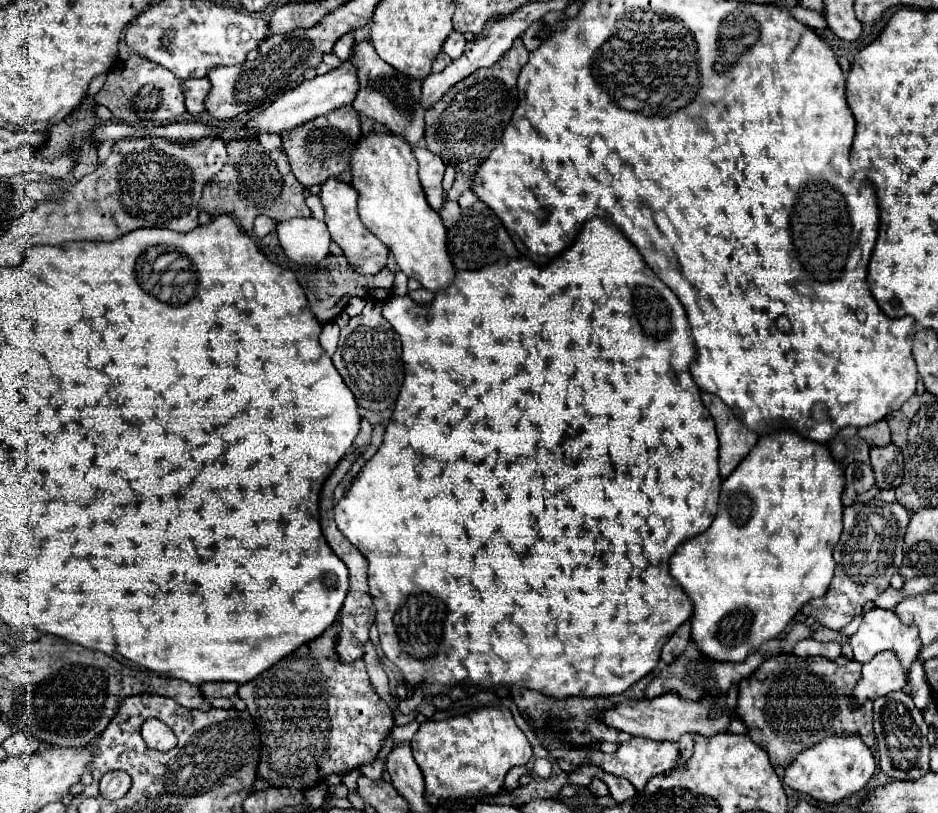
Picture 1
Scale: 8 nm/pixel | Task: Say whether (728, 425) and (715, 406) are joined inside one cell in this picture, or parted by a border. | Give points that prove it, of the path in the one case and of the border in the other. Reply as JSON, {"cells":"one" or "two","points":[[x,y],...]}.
{"cells":"one","points":[[726,429]]}

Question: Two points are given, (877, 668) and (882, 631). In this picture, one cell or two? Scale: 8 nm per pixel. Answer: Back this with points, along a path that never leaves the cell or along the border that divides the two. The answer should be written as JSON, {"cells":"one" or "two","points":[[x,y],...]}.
{"cells":"two","points":[[861,664],[871,661],[880,651],[890,650],[895,651],[896,655],[899,655],[899,658],[905,665],[905,670],[908,671]]}

